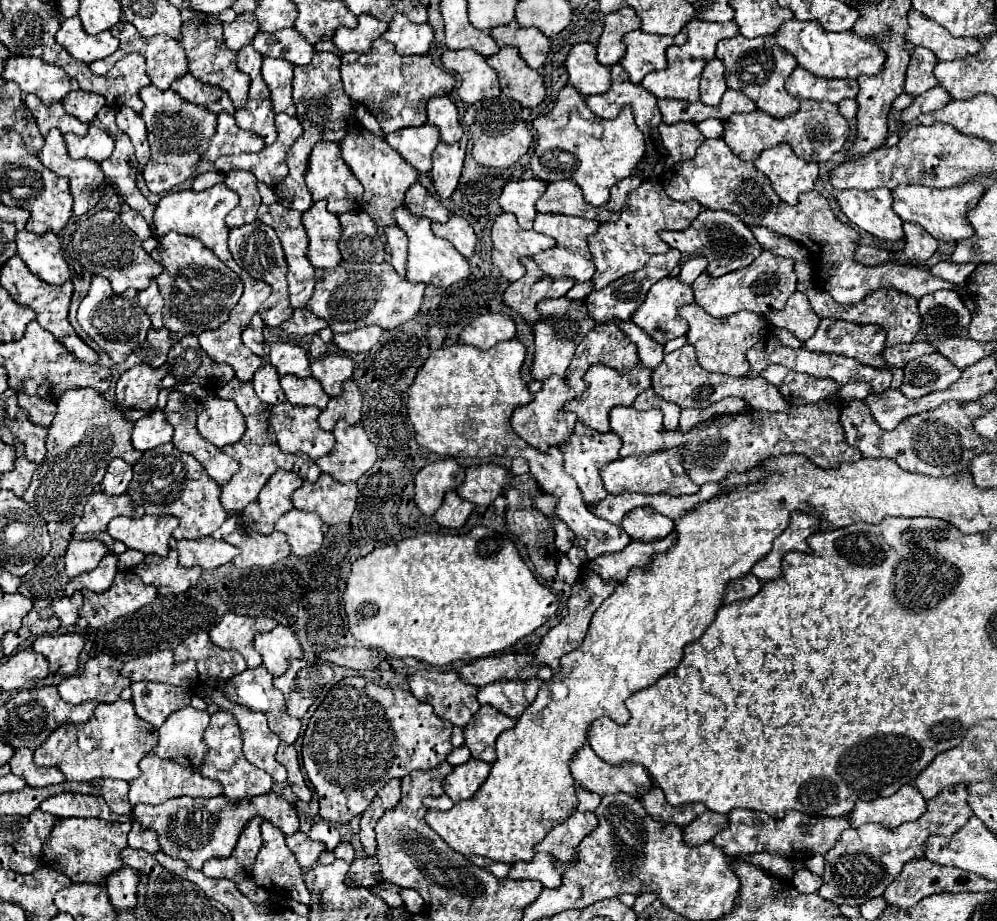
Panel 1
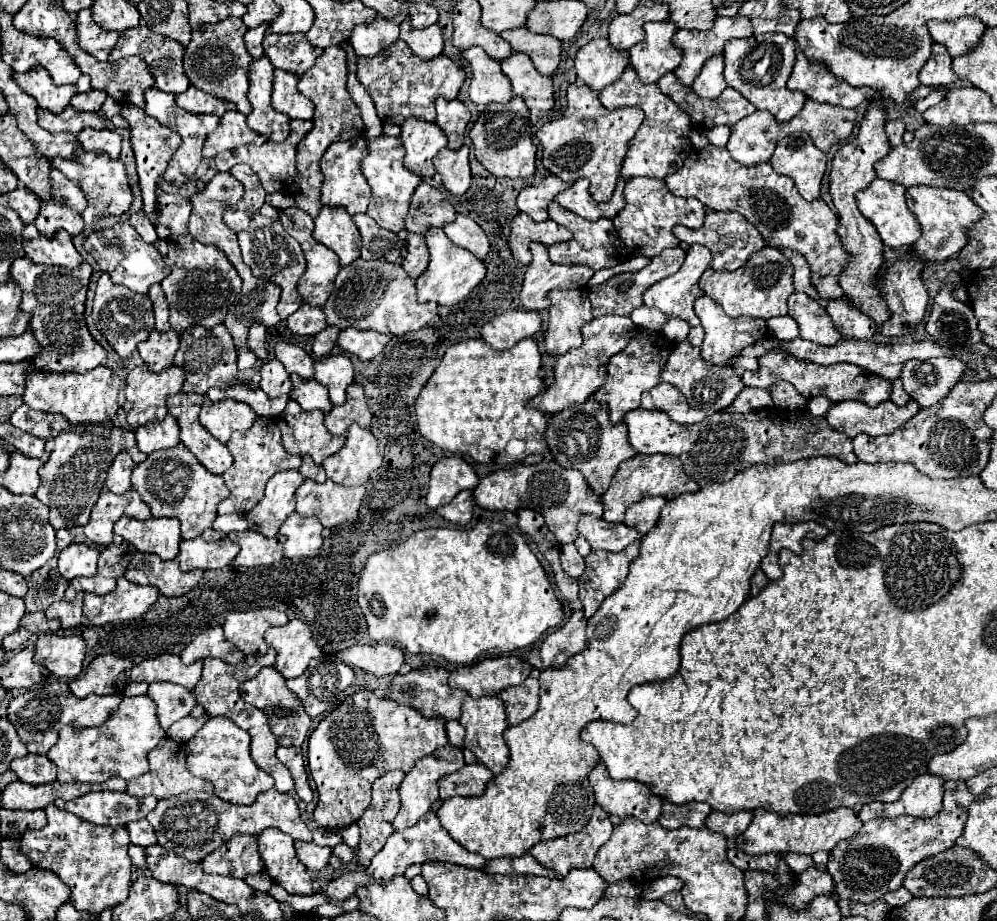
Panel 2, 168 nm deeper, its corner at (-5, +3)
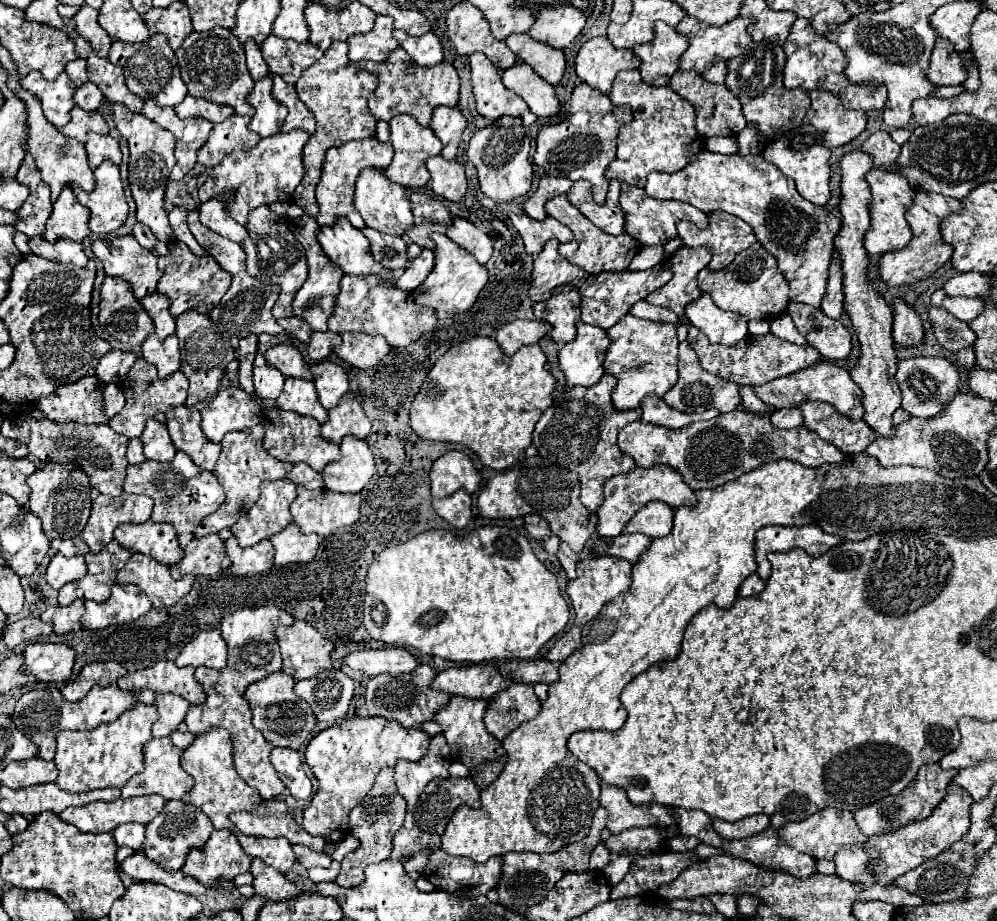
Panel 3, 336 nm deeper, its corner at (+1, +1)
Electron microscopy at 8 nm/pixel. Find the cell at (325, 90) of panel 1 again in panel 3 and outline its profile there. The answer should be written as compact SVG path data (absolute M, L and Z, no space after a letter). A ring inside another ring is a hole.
M334 42L324 56L312 64L296 82L296 92L300 100L314 112L316 116L316 132L310 136L308 144L304 146L302 160L304 160L304 178L296 186L292 194L292 202L300 206L308 216L318 216L318 204L316 204L316 184L322 174L322 162L324 154L332 146L340 146L348 140L360 140L370 138L376 128L376 120L372 118L368 110L368 96L376 88L376 76L370 76L364 72L356 62L348 60L348 44L346 42Z

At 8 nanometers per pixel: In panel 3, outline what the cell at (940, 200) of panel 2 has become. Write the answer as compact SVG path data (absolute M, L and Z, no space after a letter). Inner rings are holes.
M916 192L912 206L906 210L906 220L912 228L912 240L906 248L896 250L896 252L888 252L882 256L880 260L880 276L886 284L898 286L898 284L912 284L918 280L928 278L930 274L934 274L940 266L944 266L944 262L950 260L952 256L952 244L944 242L942 234L940 234L940 222L948 216L948 214L956 214L962 210L962 202L960 200L952 200L952 198L944 198L940 194L928 194L928 192Z

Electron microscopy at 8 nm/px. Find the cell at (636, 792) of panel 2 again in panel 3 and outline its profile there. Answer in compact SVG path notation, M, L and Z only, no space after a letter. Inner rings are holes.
M602 786L600 806L604 806L608 814L608 830L612 834L630 830L630 828L648 828L648 826L672 826L674 818L666 806L660 804L642 804L634 806L622 788L618 786Z

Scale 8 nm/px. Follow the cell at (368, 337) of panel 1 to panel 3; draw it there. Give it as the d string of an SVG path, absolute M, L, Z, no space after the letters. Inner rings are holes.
M344 332L342 344L334 348L336 356L340 356L344 362L356 368L372 368L376 366L386 354L390 346L380 336L370 334L358 334L358 332Z

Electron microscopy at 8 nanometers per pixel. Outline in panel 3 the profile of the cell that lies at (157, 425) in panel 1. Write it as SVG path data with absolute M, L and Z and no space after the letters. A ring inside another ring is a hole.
M150 418L146 422L146 428L140 436L142 446L144 446L144 456L148 460L156 460L156 462L170 462L176 454L176 448L170 440L170 434L166 430L166 424Z

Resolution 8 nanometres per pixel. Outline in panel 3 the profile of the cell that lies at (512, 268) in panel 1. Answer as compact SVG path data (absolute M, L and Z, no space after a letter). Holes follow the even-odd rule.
M510 214L510 222L518 230L528 254L538 254L544 242L550 238L556 238L558 242L570 242L574 238L570 228L566 228L564 224L556 222L550 216L544 218L542 222L536 222L526 214Z

